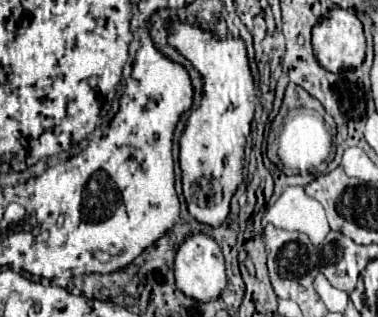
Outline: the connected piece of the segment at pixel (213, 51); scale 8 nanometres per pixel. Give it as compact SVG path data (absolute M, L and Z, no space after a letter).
M174 20L170 26L170 46L180 50L202 74L204 96L196 110L192 110L186 130L180 138L180 168L182 190L188 212L206 226L220 226L228 212L230 200L242 184L244 146L254 118L254 84L248 68L246 46L242 38L226 36L218 40L194 24Z

